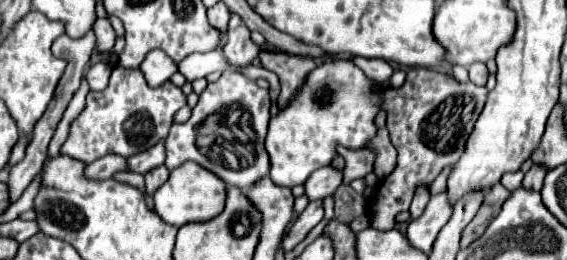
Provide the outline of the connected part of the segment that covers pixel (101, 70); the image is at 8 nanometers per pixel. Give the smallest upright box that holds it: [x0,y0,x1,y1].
[85,62,111,90]

